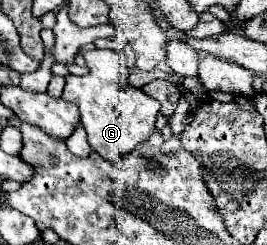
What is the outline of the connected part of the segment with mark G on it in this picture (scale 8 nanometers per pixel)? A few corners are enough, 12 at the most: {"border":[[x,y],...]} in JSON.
{"border":[[84,52],[68,74],[88,144],[118,162],[154,132],[160,104],[128,84],[124,52]]}

